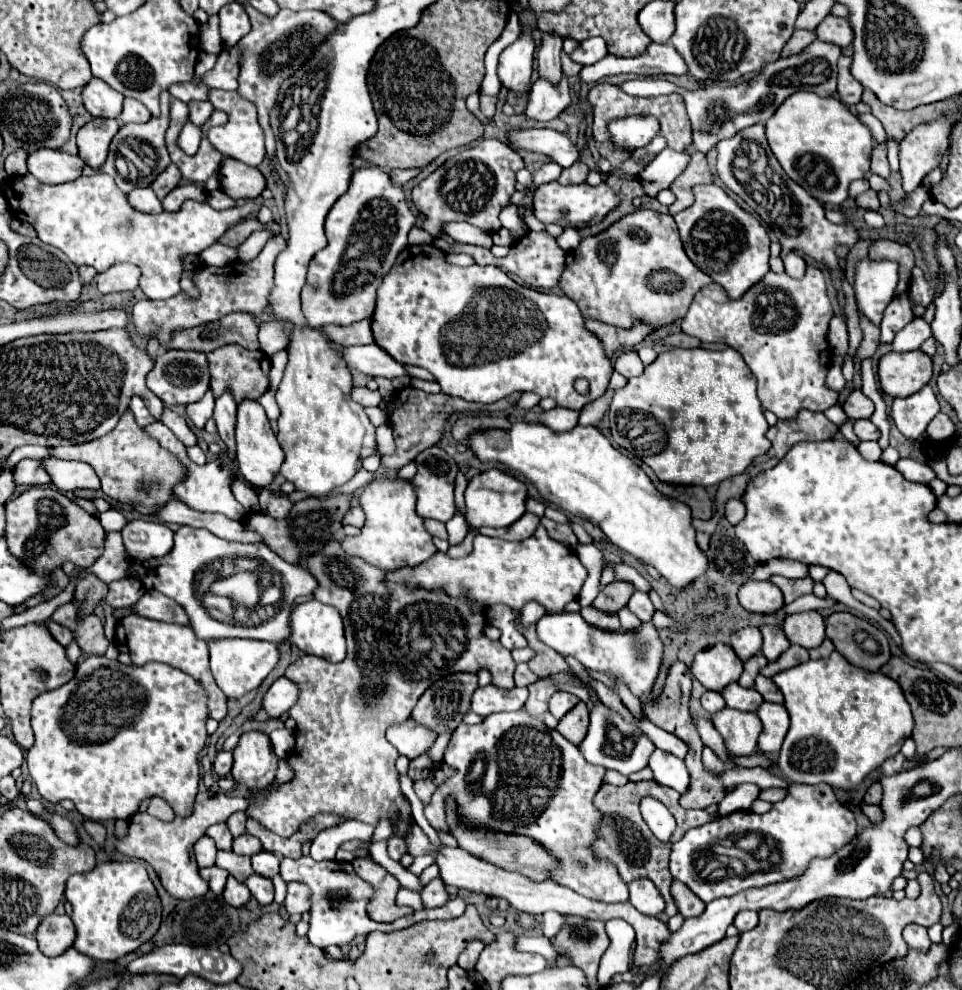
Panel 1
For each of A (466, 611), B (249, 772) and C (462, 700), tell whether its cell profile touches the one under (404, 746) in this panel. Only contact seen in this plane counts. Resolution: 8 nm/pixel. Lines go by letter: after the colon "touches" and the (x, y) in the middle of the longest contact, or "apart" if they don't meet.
A: touches (387, 738)
B: apart
C: touches (424, 725)

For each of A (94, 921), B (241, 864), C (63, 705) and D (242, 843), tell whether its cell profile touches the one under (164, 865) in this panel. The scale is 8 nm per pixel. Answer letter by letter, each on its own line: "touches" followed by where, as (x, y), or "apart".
A: touches (137, 860)
B: apart
C: touches (192, 809)
D: apart

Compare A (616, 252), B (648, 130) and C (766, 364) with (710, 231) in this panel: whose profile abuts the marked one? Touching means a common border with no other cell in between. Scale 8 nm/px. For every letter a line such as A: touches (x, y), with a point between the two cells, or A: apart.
A: touches (687, 254)
B: apart
C: touches (744, 293)

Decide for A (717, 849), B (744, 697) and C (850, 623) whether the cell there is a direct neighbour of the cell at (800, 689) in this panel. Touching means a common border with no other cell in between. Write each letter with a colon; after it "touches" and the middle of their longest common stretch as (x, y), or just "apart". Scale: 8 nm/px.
A: touches (813, 784)
B: apart
C: touches (853, 664)

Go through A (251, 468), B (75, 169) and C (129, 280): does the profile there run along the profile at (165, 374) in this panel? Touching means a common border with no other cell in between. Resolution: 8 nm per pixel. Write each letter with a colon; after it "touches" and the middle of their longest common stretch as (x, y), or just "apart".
A: apart
B: apart
C: apart

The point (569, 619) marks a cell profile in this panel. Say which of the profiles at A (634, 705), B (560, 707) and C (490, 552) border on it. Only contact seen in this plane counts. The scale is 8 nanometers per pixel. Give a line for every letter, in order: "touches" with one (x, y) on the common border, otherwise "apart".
A: touches (629, 688)
B: apart
C: touches (555, 611)

